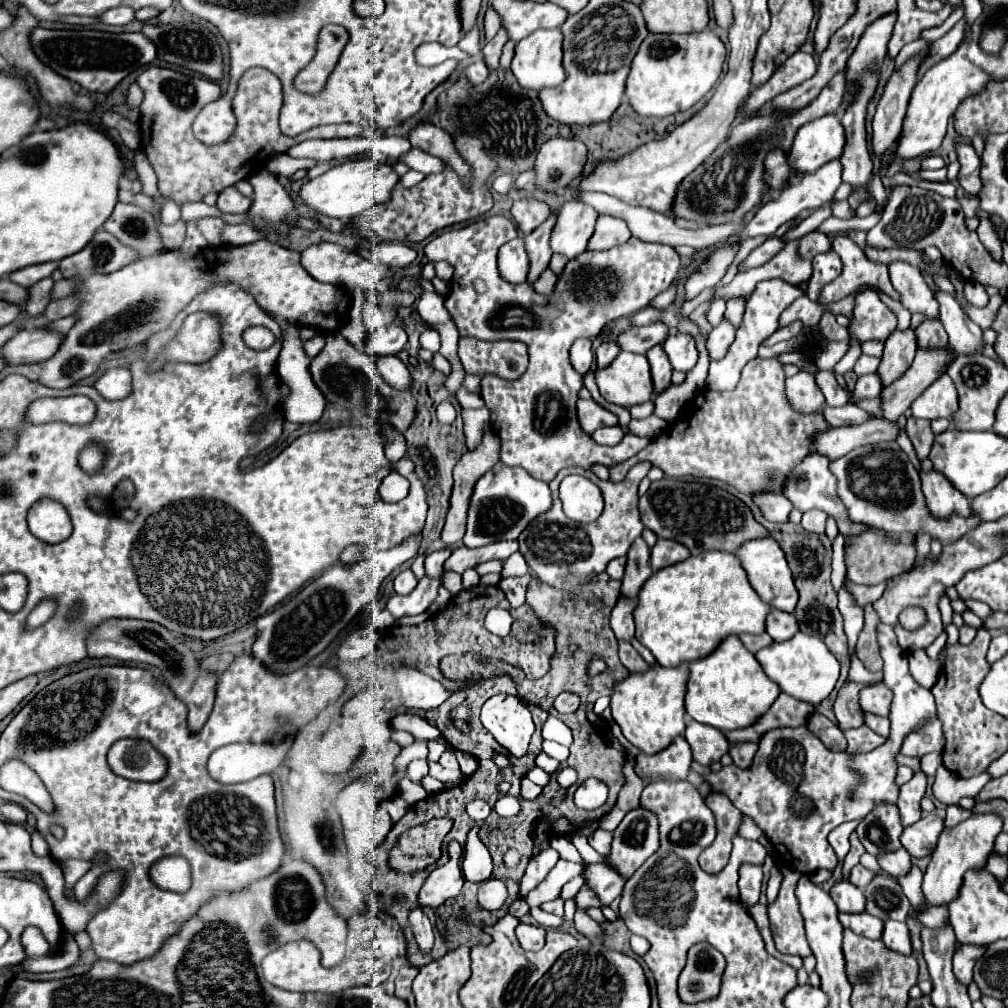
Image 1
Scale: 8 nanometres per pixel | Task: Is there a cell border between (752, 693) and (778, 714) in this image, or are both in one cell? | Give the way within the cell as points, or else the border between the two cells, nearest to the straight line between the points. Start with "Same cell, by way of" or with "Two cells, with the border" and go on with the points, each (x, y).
Two cells, with the border (724, 732), (744, 729), (754, 724), (758, 718), (764, 716), (782, 692)

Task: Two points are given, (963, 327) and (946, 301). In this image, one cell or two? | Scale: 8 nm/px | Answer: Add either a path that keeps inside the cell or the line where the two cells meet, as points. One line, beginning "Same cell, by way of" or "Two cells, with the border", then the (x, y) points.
Same cell, by way of (956, 314)

